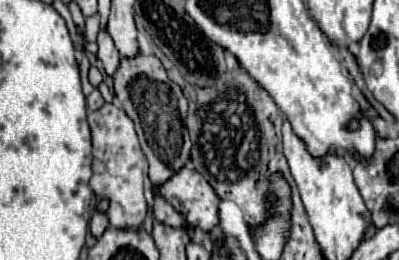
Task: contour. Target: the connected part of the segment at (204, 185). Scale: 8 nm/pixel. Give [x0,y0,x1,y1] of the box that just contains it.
[155,167,219,231]

